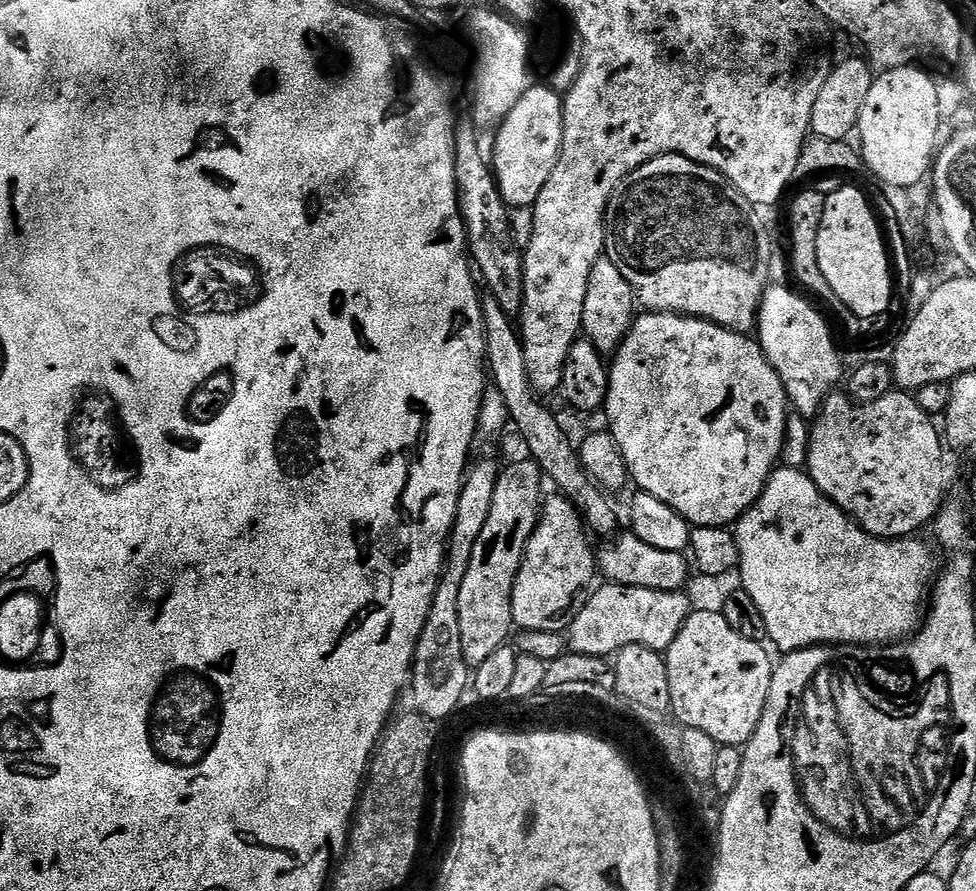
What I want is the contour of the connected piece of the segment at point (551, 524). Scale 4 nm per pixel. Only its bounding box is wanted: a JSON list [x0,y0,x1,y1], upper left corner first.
[512,496,598,632]

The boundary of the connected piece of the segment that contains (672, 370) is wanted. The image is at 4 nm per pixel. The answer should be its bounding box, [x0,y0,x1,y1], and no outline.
[603,310,790,528]

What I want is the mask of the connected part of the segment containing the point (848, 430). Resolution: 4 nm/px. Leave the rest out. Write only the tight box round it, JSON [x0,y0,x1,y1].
[806,390,946,538]

